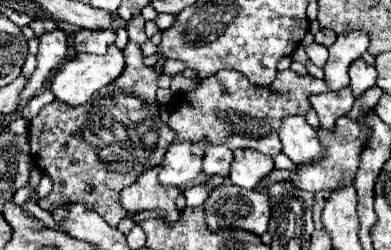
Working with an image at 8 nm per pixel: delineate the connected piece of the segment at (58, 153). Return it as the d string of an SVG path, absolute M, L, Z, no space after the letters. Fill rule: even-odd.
M129 41L123 49L125 55L125 69L123 73L105 85L101 91L97 91L89 103L83 107L67 107L65 103L51 101L45 105L35 119L29 121L29 139L31 139L31 155L37 167L51 177L53 189L45 199L39 199L39 207L45 211L53 211L59 207L59 203L85 203L89 209L99 213L107 225L117 227L117 223L127 215L127 211L121 205L119 193L127 185L131 185L143 171L157 167L173 139L177 137L175 131L169 129L169 125L161 123L159 117L159 103L155 99L157 87L157 73L153 67L147 67L143 63L141 47L135 41Z

